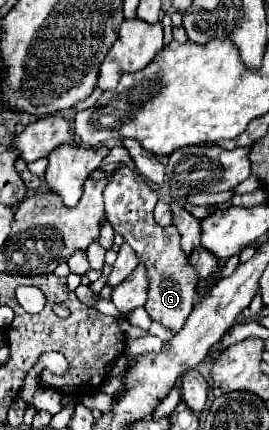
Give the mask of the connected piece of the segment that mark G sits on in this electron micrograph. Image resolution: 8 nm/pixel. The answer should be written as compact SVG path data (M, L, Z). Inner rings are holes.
M99 167L89 177L93 180L107 181L103 189L107 221L111 223L115 233L121 235L125 243L133 247L133 251L139 257L139 263L147 267L149 299L145 303L145 311L149 313L151 319L159 321L163 327L177 333L183 327L189 313L193 311L197 273L189 265L185 253L179 247L177 229L173 225L161 227L153 217L153 209L157 205L155 189L147 183L147 179L143 179L143 175L139 175L135 169L129 169L129 167L121 167L119 171L113 171L113 173L107 173Z

